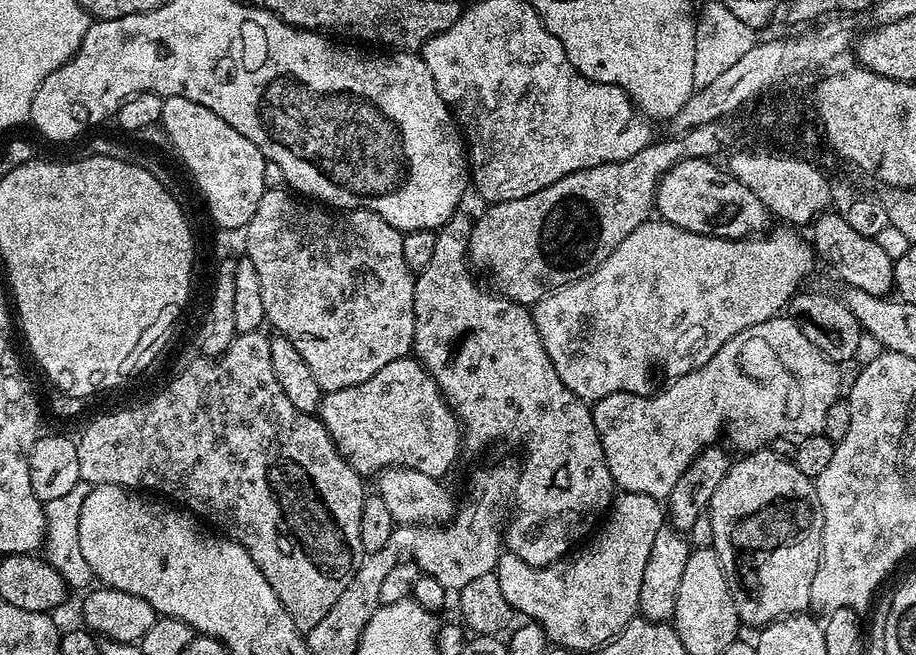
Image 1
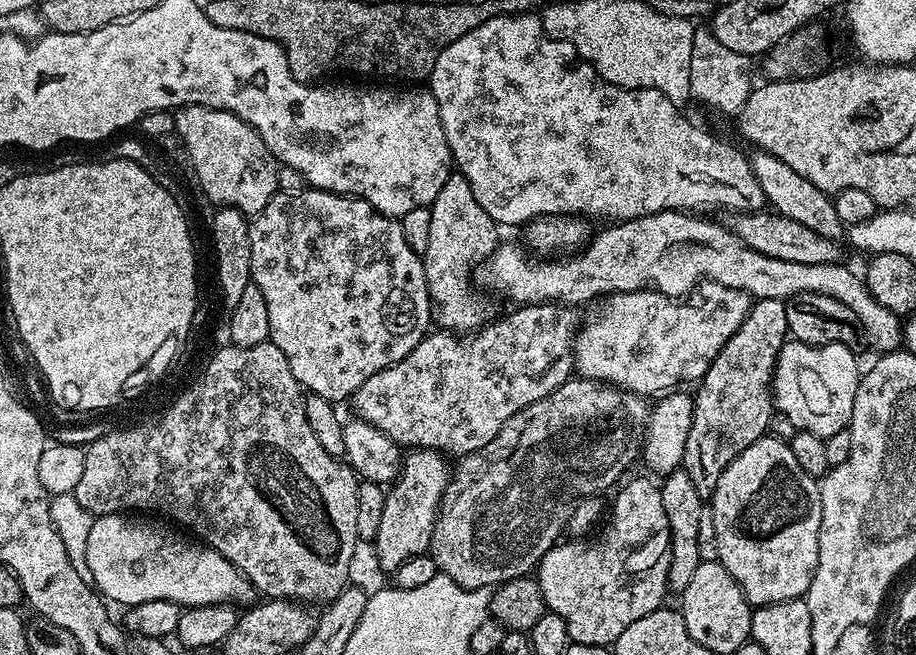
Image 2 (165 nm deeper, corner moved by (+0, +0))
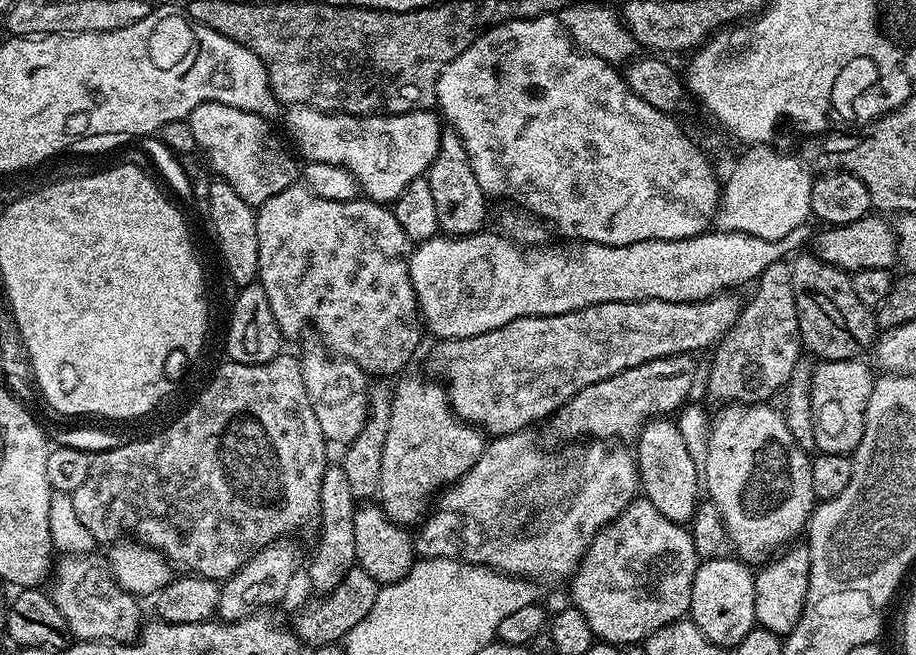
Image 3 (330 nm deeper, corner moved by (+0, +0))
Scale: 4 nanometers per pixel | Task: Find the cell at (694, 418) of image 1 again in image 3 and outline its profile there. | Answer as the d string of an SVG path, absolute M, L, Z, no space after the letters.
M863 359L826 360L812 369L812 409L814 410L814 434L816 446L821 453L855 453L858 442L862 442L864 415L870 402L874 375L864 365Z

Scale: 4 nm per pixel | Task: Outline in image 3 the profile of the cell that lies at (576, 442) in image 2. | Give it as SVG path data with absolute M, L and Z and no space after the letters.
M681 354L678 356L669 356L663 360L651 360L650 362L646 362L642 366L638 366L637 368L627 368L626 370L622 370L618 374L614 374L610 378L606 378L602 382L594 382L594 386L586 386L582 390L578 392L578 394L574 394L571 398L566 401L566 403L561 406L557 412L553 412L550 417L550 425L552 424L552 432L556 436L561 436L564 440L576 440L579 436L592 436L588 438L599 438L604 442L632 442L635 441L636 437L639 436L641 428L644 427L645 423L653 418L664 418L669 414L679 413L680 409L685 407L688 395L692 392L692 383L696 380L696 364L691 355Z

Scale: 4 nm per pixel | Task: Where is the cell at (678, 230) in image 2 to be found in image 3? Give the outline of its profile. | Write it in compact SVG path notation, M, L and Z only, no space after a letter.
M481 230L473 232L470 236L453 238L447 234L437 234L432 240L417 243L411 249L408 257L408 273L410 282L414 286L416 307L423 327L428 328L440 340L457 340L470 338L478 334L486 334L490 330L498 330L518 318L527 316L553 316L567 312L581 312L586 306L594 306L602 302L630 302L631 300L665 300L666 302L694 302L695 300L708 300L712 296L719 296L729 290L740 290L743 284L751 285L759 280L762 270L774 263L772 259L772 245L762 238L747 236L746 233L709 230L698 236L691 236L685 240L647 240L634 242L630 246L610 246L609 244L585 244L583 242L568 242L565 248L546 248L547 246L521 246L516 241L499 231L487 232Z

